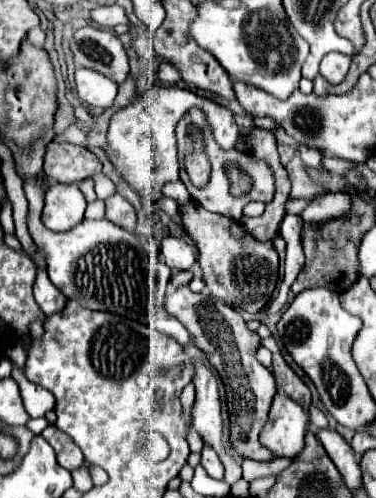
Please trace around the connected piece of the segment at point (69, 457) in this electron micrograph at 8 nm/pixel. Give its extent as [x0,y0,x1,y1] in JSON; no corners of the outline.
[41,425,83,471]

